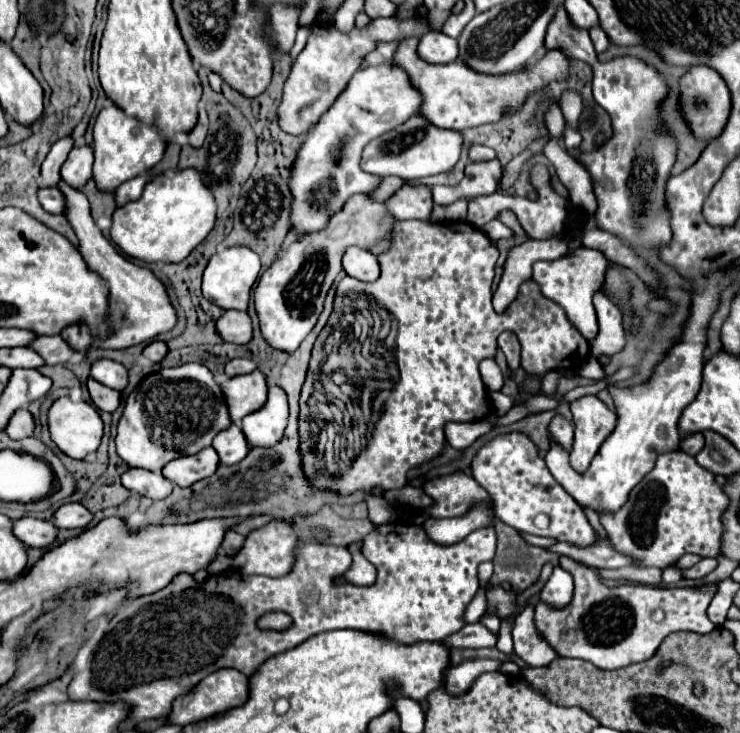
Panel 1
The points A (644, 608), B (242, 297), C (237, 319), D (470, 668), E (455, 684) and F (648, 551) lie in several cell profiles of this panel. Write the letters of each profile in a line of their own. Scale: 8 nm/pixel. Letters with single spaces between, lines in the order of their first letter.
A
B
C
D E
F

